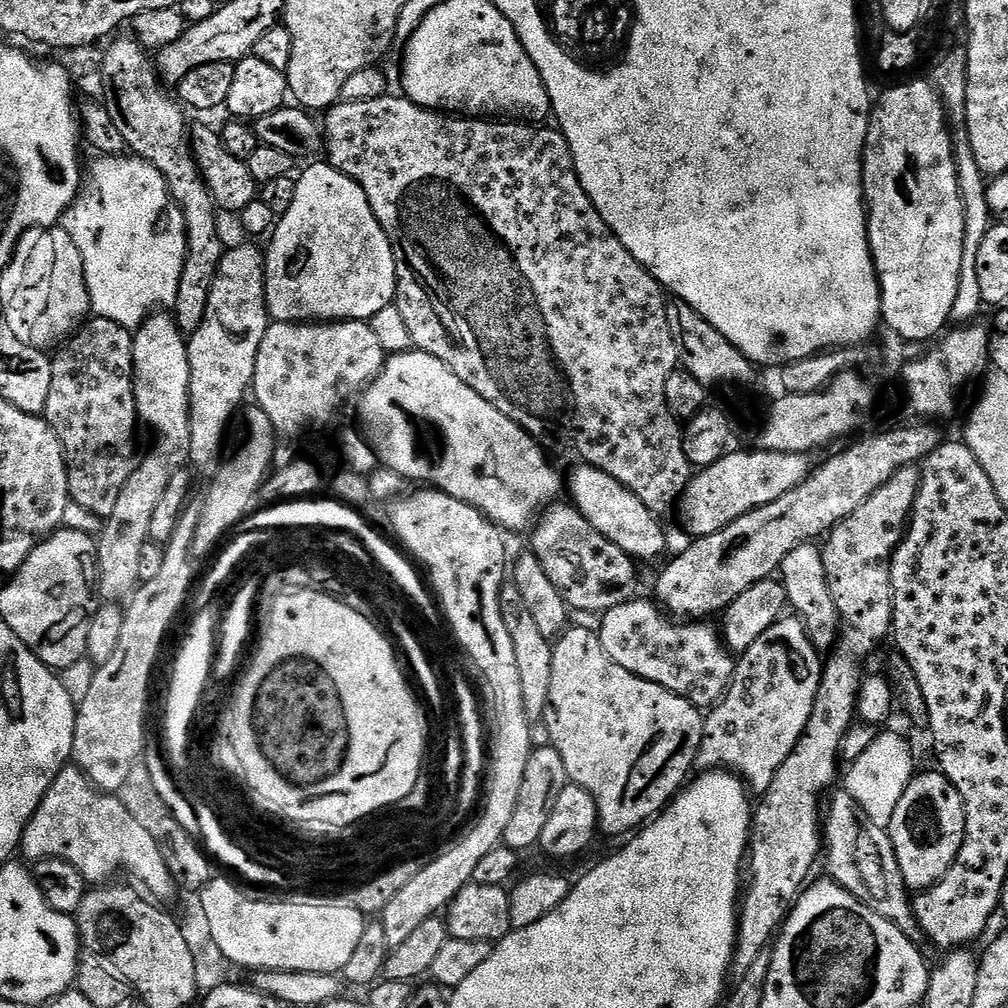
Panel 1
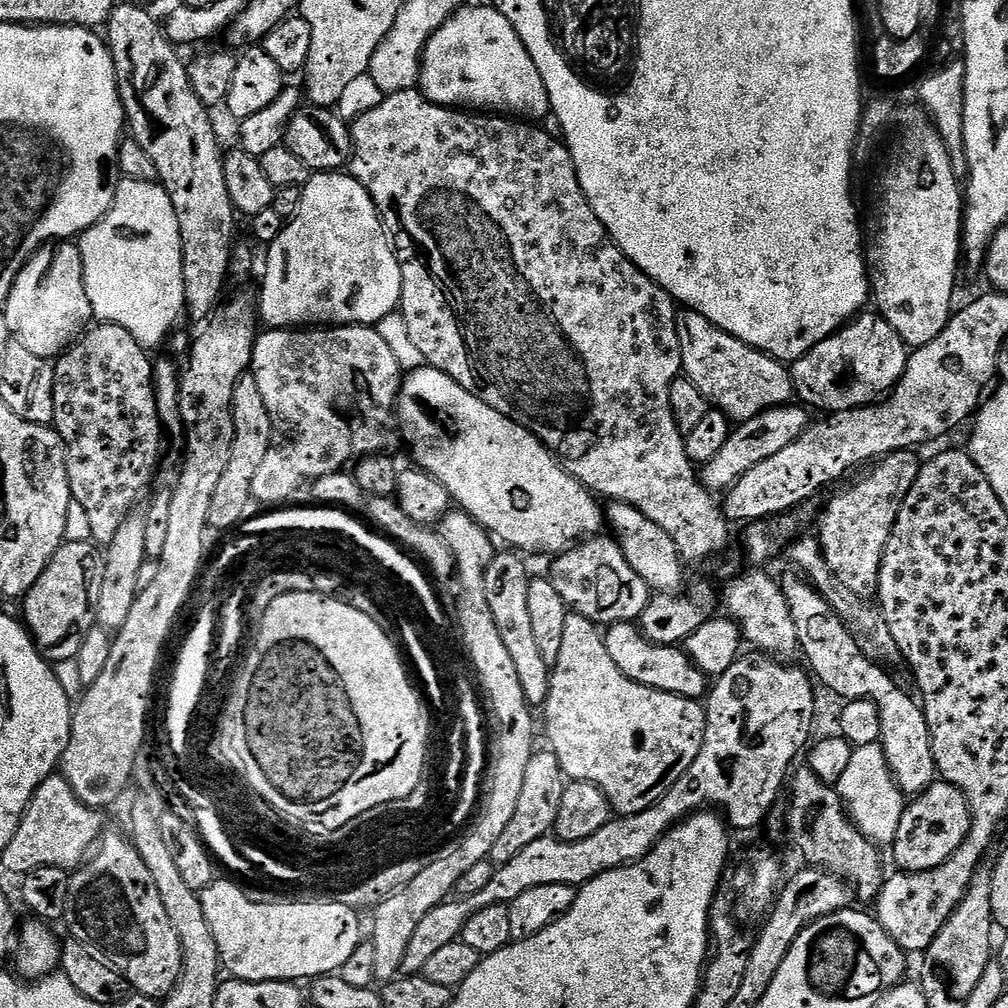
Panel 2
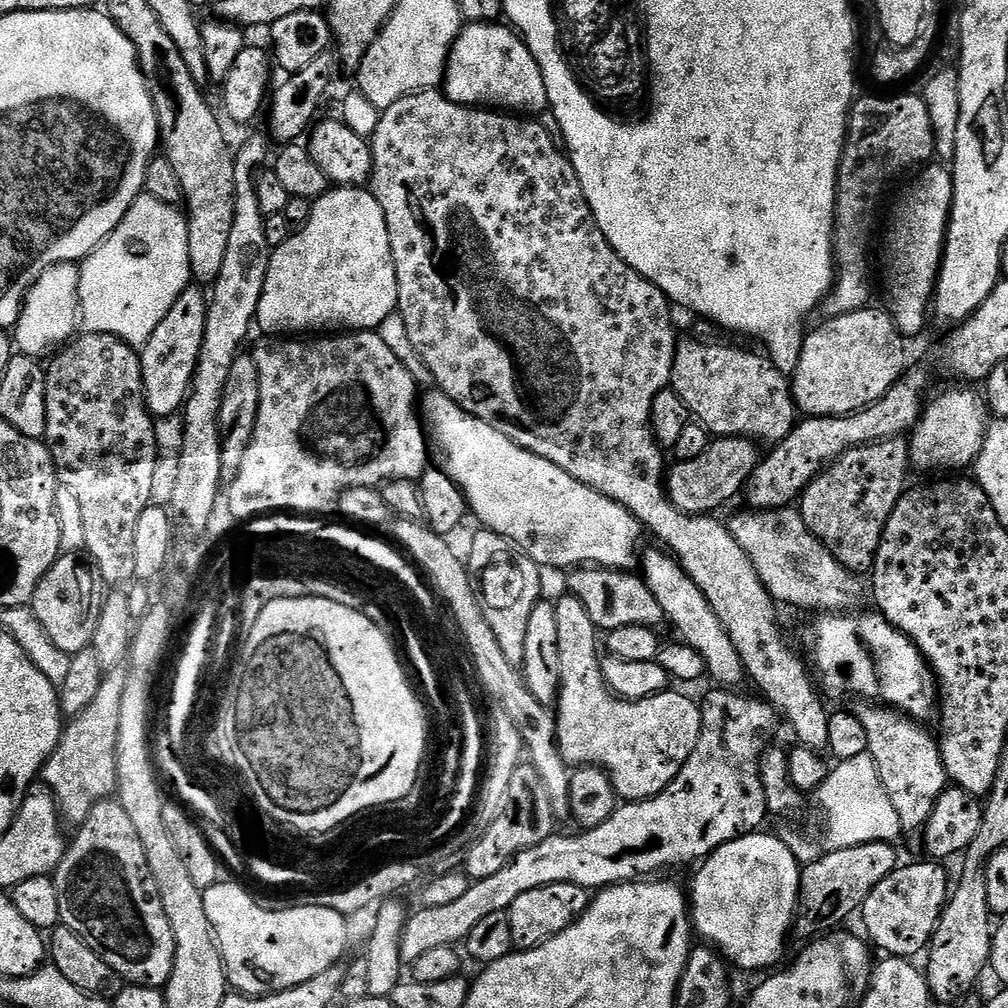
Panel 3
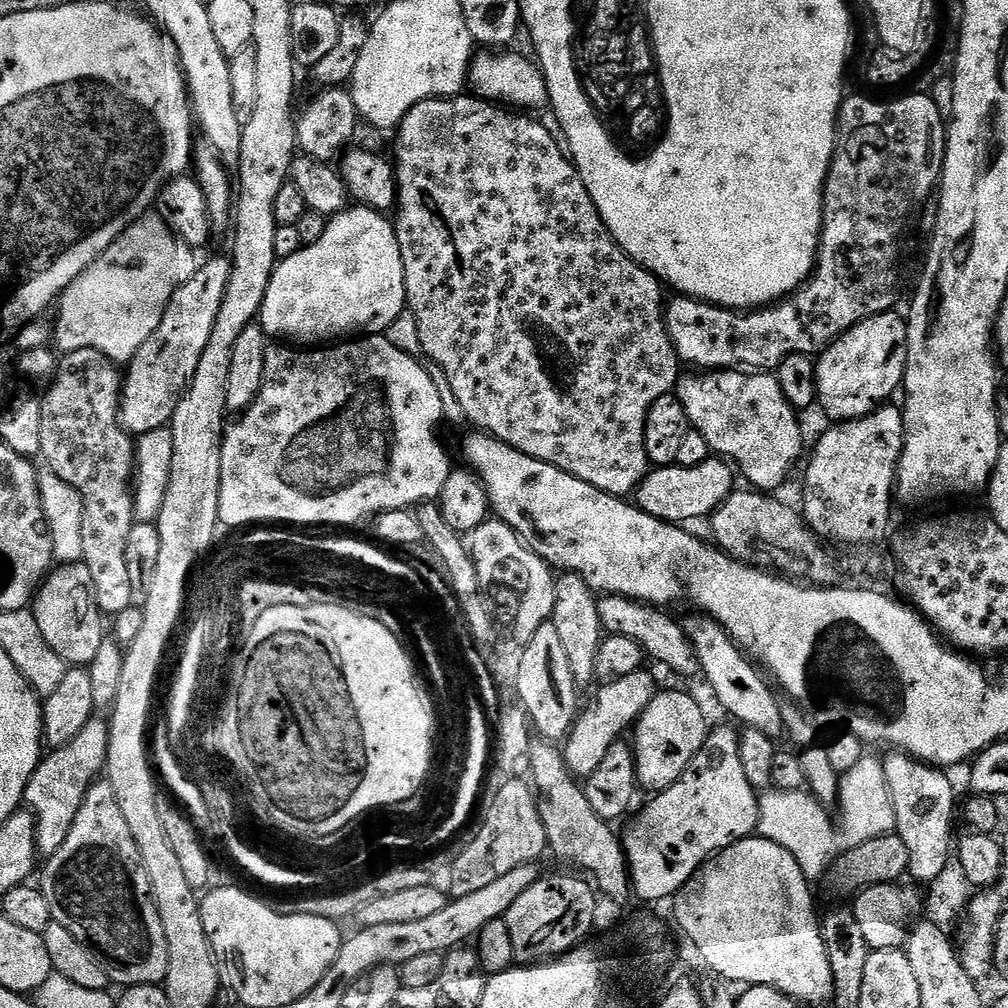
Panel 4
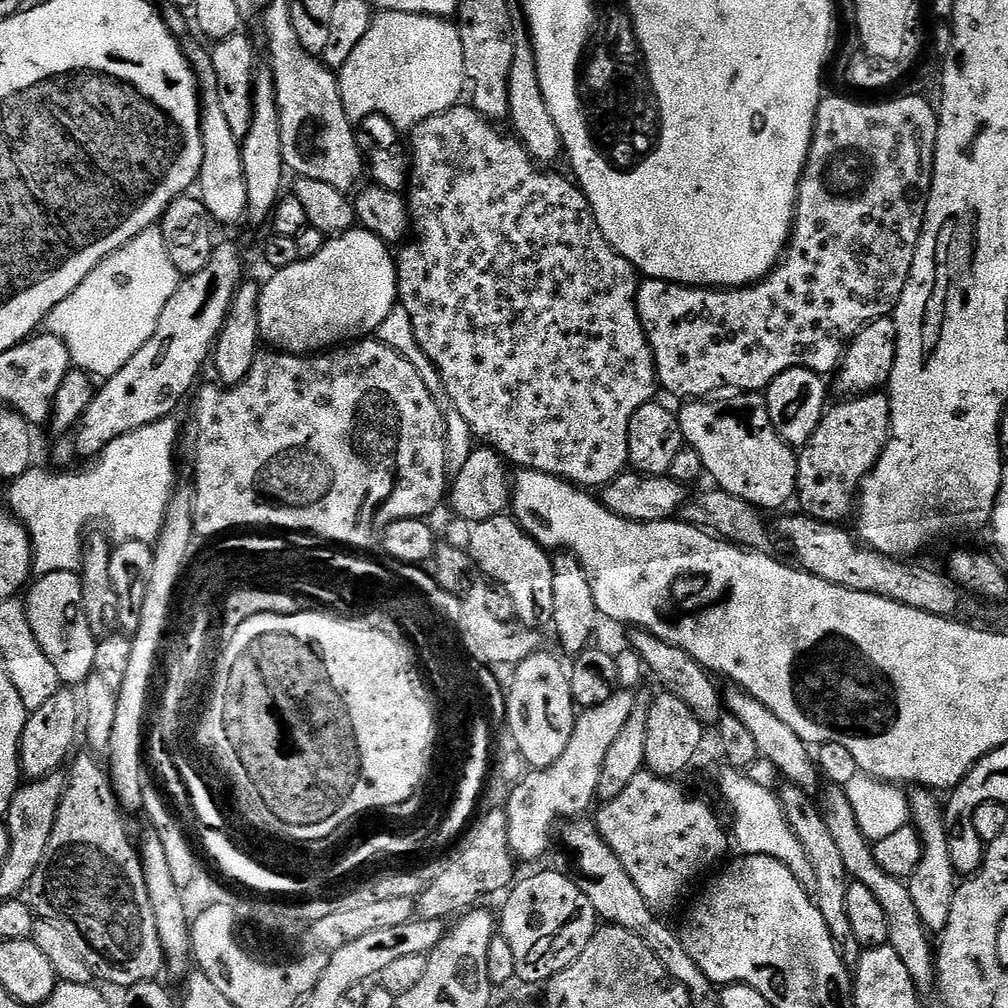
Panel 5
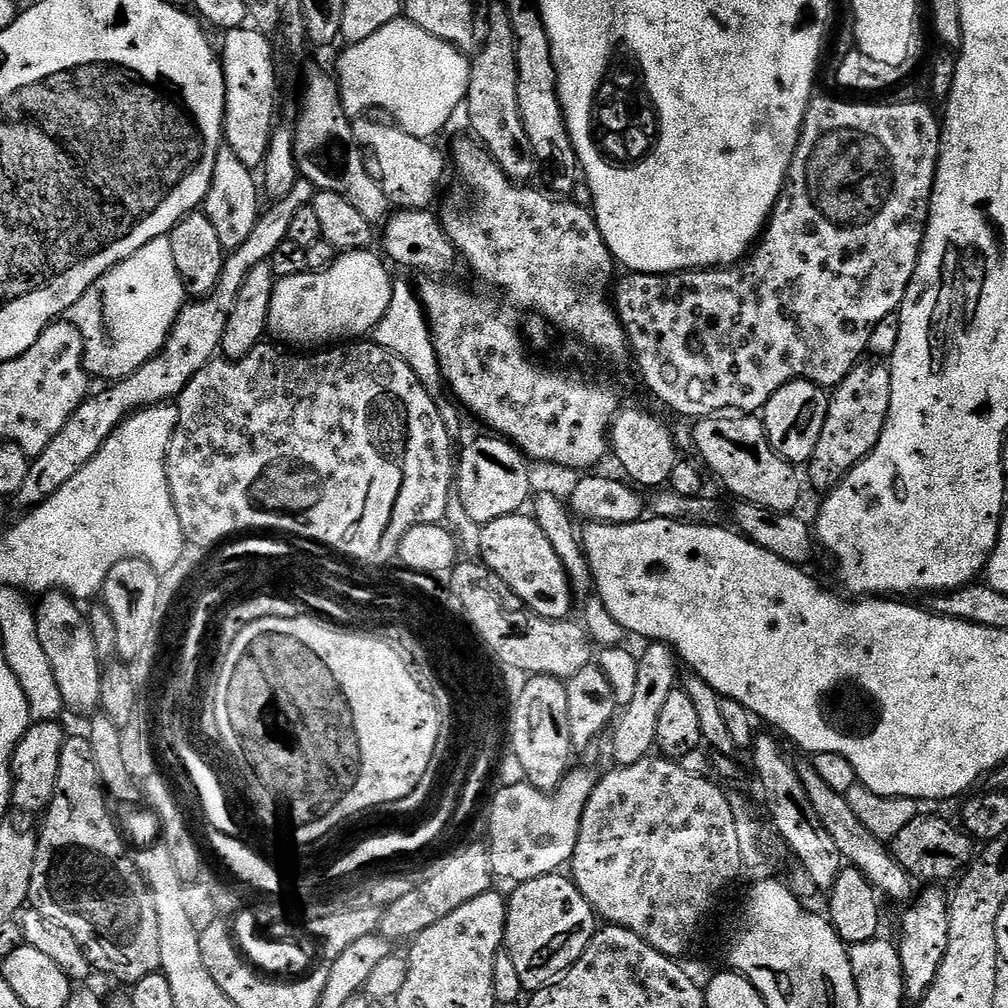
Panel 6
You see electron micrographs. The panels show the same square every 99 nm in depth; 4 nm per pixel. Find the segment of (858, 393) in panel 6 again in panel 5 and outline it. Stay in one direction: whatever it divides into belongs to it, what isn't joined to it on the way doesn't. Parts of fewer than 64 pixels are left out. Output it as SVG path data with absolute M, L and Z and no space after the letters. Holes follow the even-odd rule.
M877 390L863 396L844 398L839 402L841 404L833 403L825 411L818 430L814 430L808 443L799 449L796 462L798 478L795 499L800 500L799 511L803 515L814 517L815 520L824 520L827 524L840 524L847 516L849 519L853 515L860 486L871 474L872 467L880 461L880 456L884 453L884 447L892 434L892 411L888 397L883 391Z

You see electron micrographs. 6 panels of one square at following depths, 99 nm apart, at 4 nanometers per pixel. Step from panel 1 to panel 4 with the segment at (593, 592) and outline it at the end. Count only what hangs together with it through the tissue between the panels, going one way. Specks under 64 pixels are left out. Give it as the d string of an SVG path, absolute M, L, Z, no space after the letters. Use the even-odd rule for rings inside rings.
M601 595L596 601L601 629L609 636L625 636L638 642L649 657L660 664L673 668L680 676L697 675L700 663L696 660L696 651L688 635L684 633L683 623L668 616L667 611L638 600L629 600L627 596Z

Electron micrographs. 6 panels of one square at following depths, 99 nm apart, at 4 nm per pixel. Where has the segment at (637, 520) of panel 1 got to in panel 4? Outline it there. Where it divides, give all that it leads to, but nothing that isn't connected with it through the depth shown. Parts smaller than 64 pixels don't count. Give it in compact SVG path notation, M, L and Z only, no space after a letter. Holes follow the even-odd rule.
M700 614L693 617L693 620L683 621L684 633L694 646L696 660L700 663L700 672L708 679L717 702L734 719L741 720L744 728L762 730L762 734L773 738L783 737L786 731L782 722L782 704L781 701L776 701L776 696L772 693L773 685L765 679L761 669L736 645L736 641L718 621L711 616Z

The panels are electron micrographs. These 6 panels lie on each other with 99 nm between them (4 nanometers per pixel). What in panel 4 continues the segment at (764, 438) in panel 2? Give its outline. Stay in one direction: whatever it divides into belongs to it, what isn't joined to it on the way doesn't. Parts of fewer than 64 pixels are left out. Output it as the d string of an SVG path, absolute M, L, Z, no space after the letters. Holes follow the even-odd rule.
M709 458L696 466L656 466L649 471L634 493L634 503L646 514L668 524L687 525L687 520L711 517L716 508L734 491L734 468L723 458Z

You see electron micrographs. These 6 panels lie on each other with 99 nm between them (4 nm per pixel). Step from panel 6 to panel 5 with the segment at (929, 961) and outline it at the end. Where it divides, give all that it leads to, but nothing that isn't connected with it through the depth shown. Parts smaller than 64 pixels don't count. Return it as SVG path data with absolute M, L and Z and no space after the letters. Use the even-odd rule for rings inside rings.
M913 787L907 793L908 814L911 827L920 835L920 845L924 853L906 883L910 890L910 898L918 910L918 918L922 918L924 927L929 933L938 934L946 930L946 922L950 918L950 902L954 902L954 894L958 887L958 874L950 862L950 842L946 838L944 825L944 809L942 800L933 789Z

